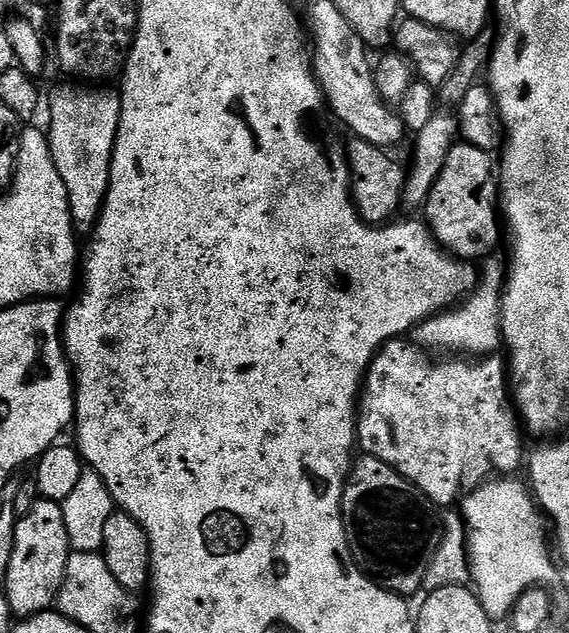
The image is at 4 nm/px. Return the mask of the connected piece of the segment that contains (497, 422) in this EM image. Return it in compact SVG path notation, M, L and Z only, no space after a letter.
M414 341L386 342L381 353L367 369L361 387L357 415L358 449L364 455L389 464L397 473L405 476L405 480L412 482L436 507L454 507L464 491L474 490L490 475L487 473L491 469L495 469L494 473L499 476L514 475L514 470L525 462L525 434L516 407L509 404L508 367L504 359L502 362L499 358L487 357L472 361L475 362L472 366L462 362L467 360L459 356L448 357L451 358L448 362L434 362L431 359L434 357Z

